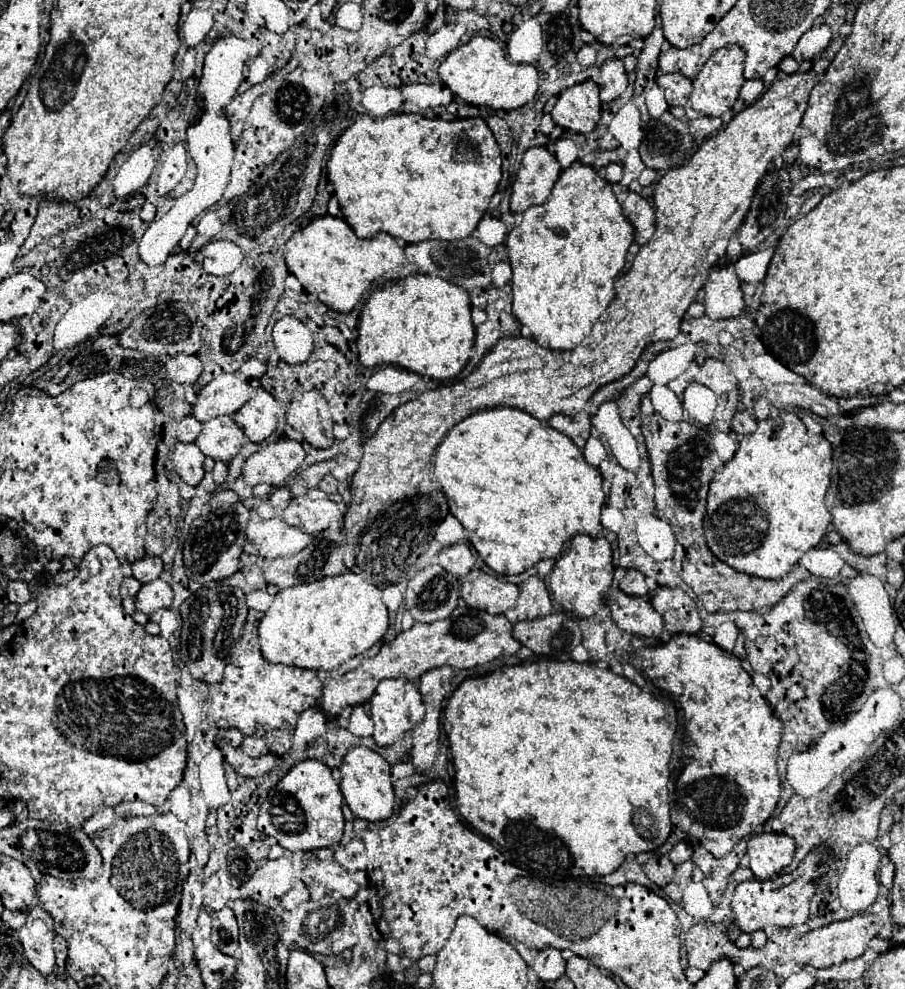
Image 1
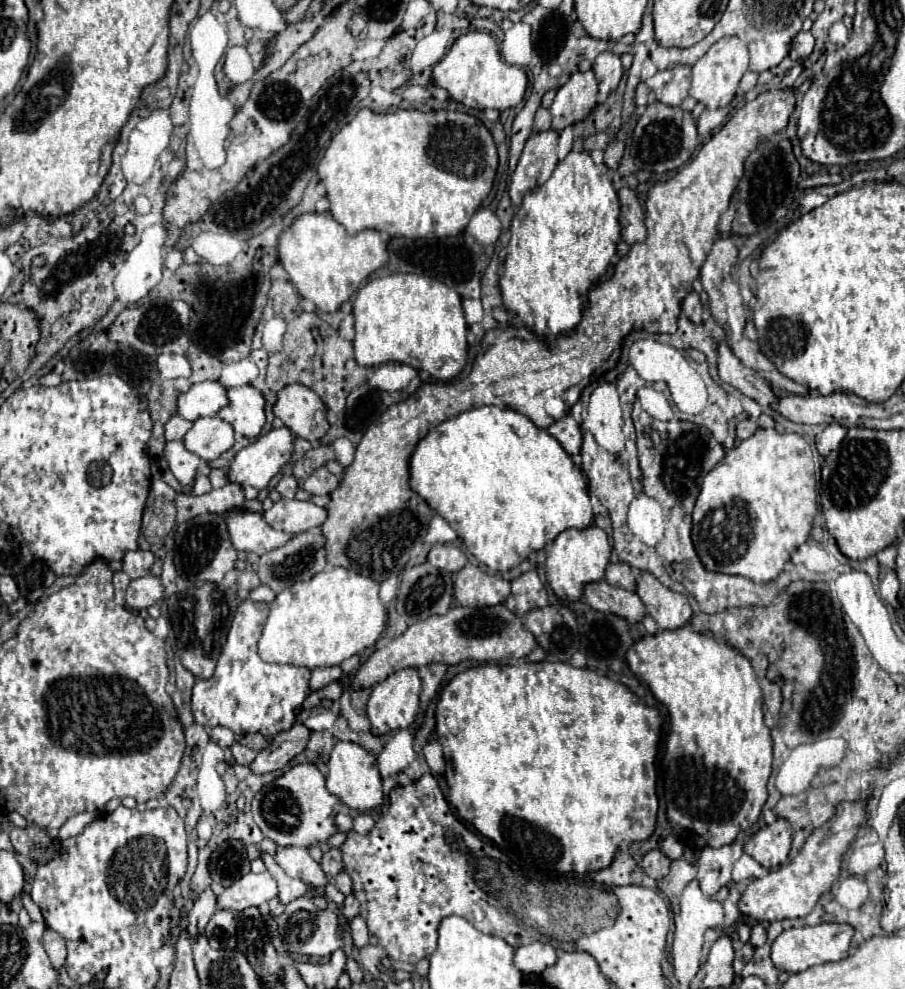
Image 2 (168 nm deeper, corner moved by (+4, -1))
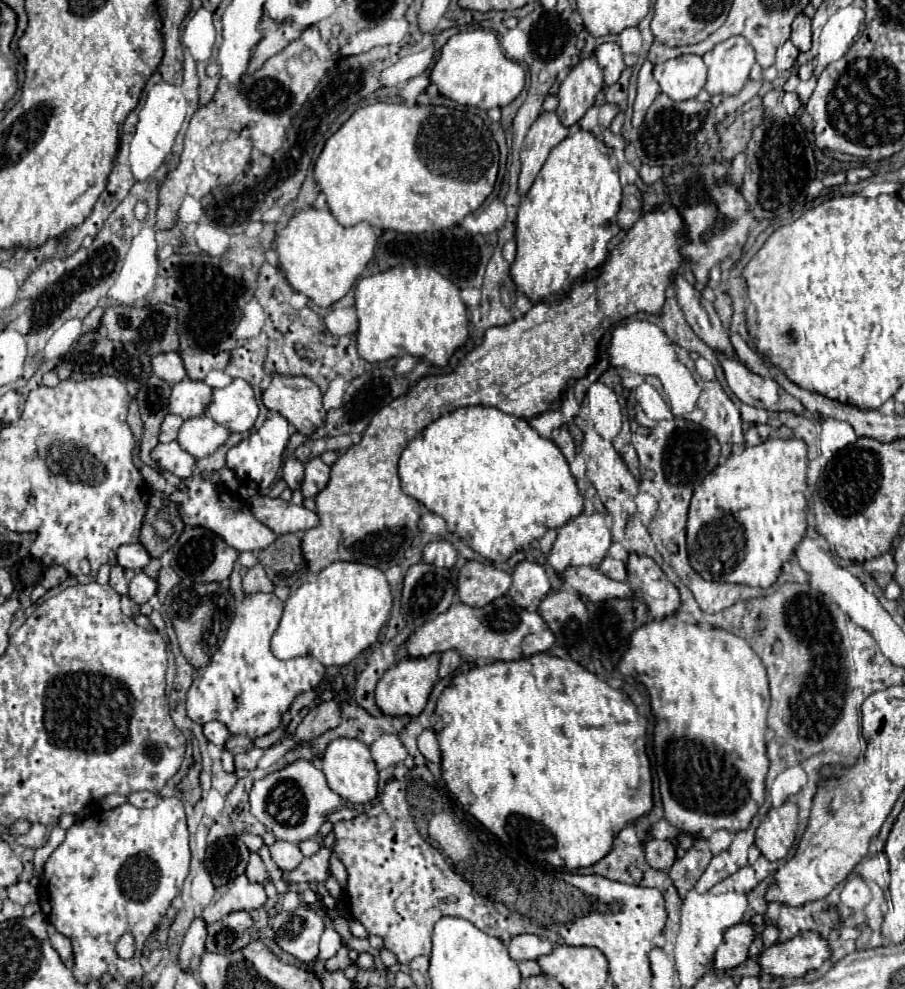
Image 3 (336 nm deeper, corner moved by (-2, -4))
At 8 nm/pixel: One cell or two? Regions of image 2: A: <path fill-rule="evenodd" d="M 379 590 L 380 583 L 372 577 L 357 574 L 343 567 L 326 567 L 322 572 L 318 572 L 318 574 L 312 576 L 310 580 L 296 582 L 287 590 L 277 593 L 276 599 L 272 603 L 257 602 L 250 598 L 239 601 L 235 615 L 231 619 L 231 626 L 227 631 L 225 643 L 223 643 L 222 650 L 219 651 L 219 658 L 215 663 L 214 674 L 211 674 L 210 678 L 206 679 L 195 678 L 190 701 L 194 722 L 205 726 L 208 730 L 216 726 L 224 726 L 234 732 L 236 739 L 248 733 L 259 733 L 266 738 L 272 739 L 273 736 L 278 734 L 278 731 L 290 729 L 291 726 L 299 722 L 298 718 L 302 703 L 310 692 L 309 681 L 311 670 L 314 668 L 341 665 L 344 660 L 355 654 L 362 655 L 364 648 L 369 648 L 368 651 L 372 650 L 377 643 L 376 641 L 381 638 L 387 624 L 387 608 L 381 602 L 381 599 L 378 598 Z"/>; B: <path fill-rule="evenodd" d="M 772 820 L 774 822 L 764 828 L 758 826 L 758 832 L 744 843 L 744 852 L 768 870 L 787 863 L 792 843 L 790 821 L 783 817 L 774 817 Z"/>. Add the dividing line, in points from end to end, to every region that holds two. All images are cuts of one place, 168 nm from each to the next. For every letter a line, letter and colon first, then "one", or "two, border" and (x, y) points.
A: two, border (270, 603), (267, 618), (256, 644), (258, 654), (269, 662), (304, 665), (310, 671)
B: one

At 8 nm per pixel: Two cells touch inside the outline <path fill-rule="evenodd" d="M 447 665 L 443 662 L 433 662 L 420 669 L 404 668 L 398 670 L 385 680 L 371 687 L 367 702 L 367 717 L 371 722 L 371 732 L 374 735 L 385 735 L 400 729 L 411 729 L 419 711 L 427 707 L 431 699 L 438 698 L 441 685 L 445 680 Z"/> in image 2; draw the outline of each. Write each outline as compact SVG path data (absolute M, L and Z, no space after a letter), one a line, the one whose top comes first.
M433 662L419 669L420 679L422 679L422 691L419 695L420 707L427 707L431 699L438 698L441 685L445 680L447 665L443 662Z
M404 668L398 670L385 680L377 682L371 687L371 694L367 702L367 717L371 722L371 732L374 735L385 735L400 729L411 729L411 725L418 716L420 707L419 695L422 691L422 679L419 669Z

